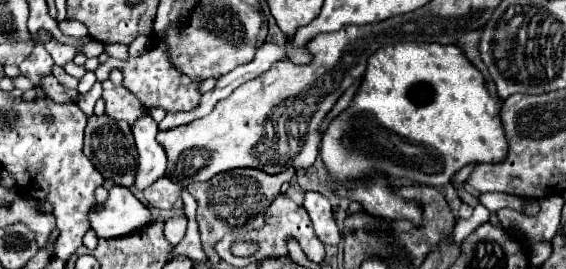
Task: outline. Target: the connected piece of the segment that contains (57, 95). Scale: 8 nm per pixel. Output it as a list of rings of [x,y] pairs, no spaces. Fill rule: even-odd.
[[[47,75],[42,79],[42,86],[46,87],[48,95],[52,97],[54,103],[76,103],[80,93],[74,89],[64,89],[52,75]]]

